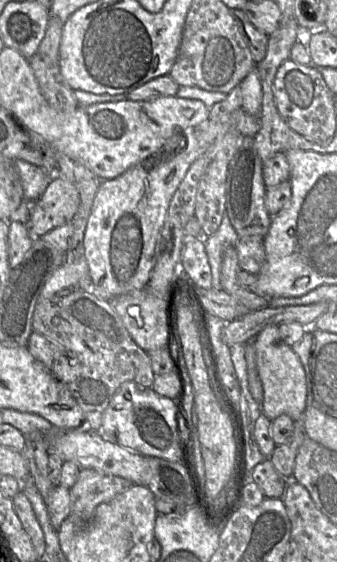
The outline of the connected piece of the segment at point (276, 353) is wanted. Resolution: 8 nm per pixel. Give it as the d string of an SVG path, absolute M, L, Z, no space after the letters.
M267 325L255 337L256 364L263 386L261 412L272 421L286 414L294 421L299 419L306 409L307 380L305 369L292 347L282 339L278 325Z

